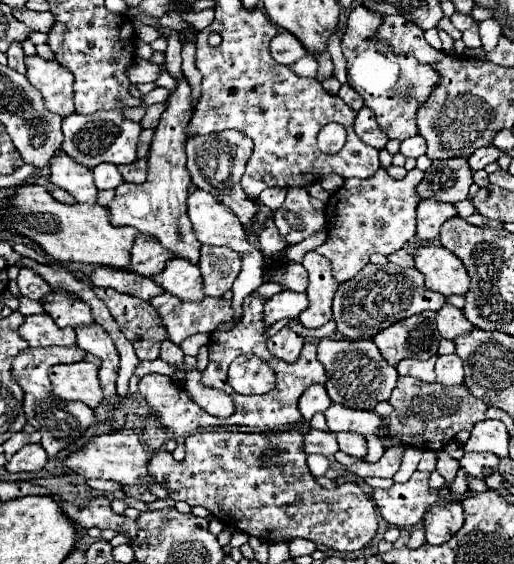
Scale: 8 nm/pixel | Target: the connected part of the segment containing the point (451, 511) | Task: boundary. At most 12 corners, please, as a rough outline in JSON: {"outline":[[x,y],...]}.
{"outline":[[459,502],[427,510],[429,544],[449,542],[463,526]]}

